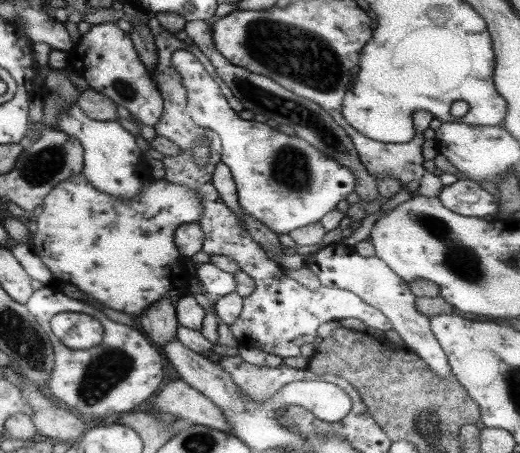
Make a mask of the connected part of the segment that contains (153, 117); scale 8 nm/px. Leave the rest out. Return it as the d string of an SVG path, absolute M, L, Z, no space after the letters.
M115 23L92 25L66 53L69 68L83 78L92 90L125 108L135 123L152 128L157 125L162 113L159 90L137 57L129 35L117 28Z

